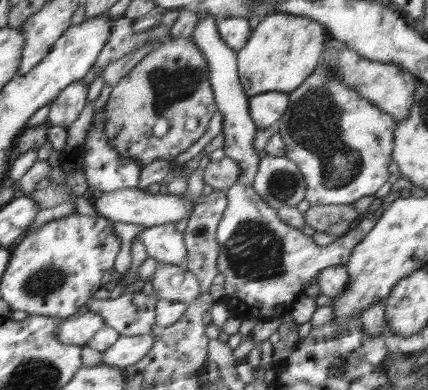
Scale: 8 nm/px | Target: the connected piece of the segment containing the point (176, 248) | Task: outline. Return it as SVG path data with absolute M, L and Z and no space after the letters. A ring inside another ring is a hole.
M162 223L144 228L135 235L147 249L147 254L158 262L183 265L187 249L182 232L176 230L173 223Z

